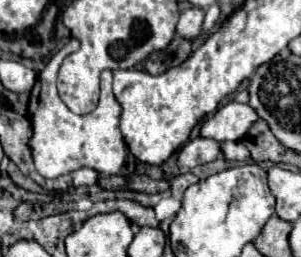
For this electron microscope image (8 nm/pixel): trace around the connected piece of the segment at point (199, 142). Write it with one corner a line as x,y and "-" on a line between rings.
194,138
190,140
178,154
178,166
182,172
212,162
220,156
222,144
218,140
208,140
208,138

